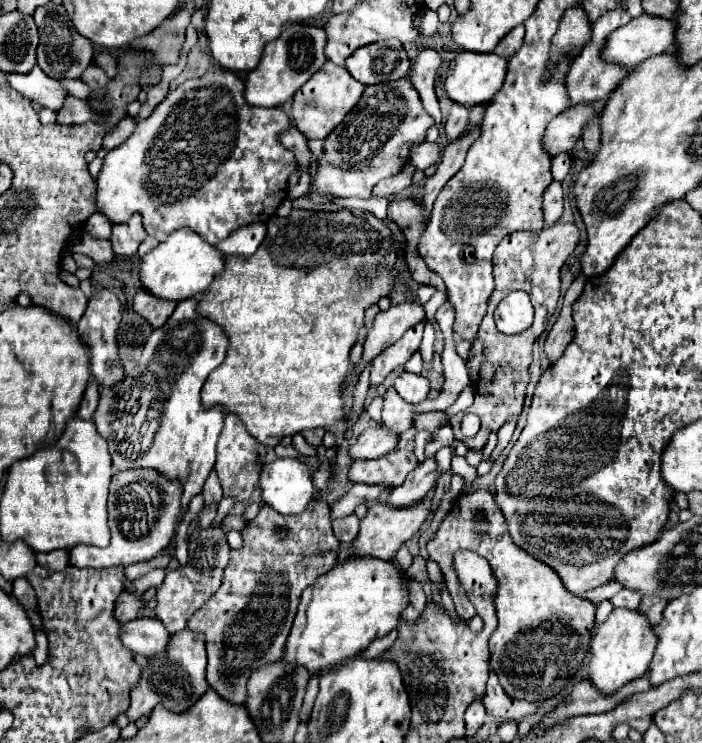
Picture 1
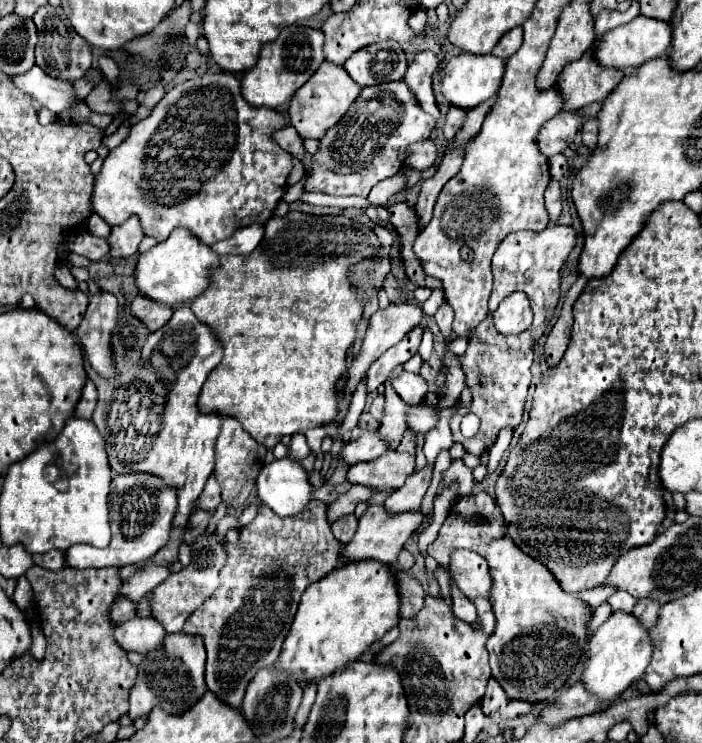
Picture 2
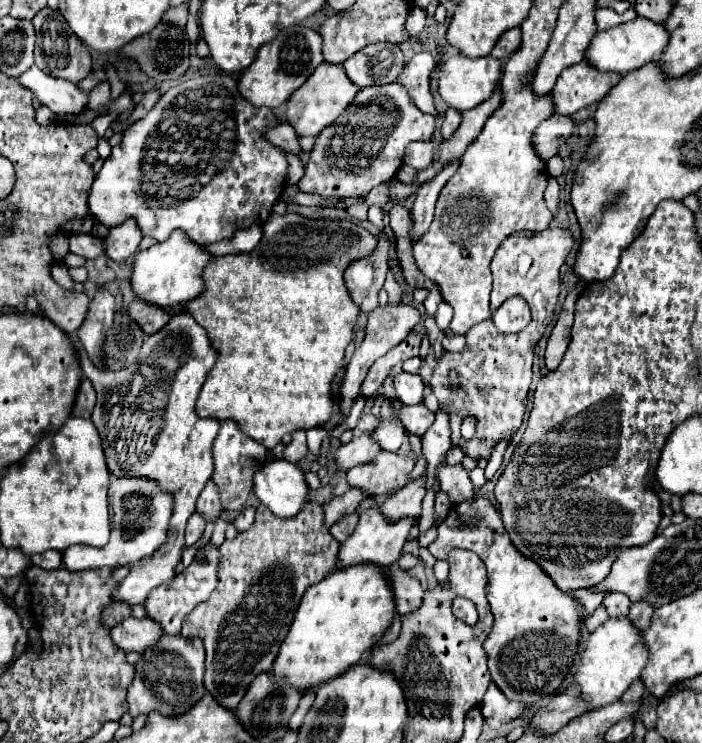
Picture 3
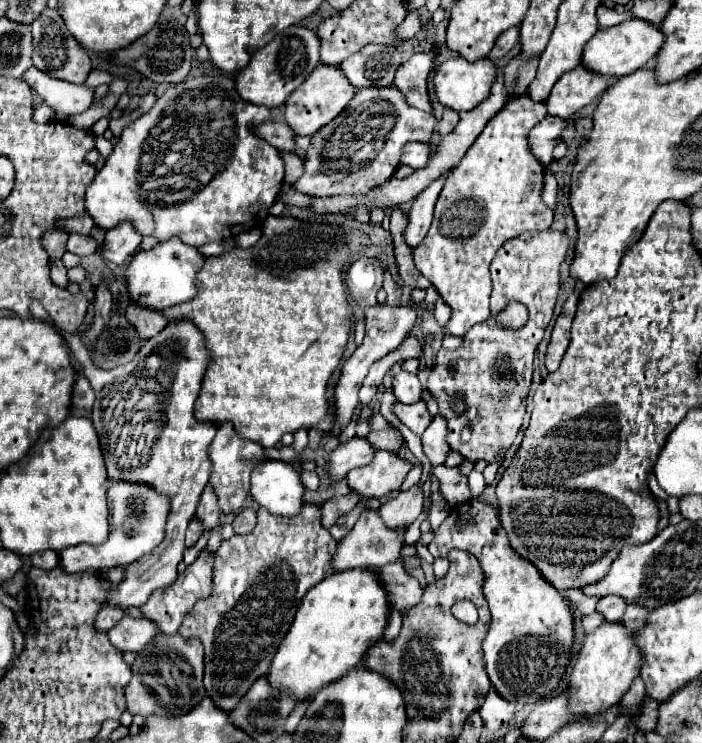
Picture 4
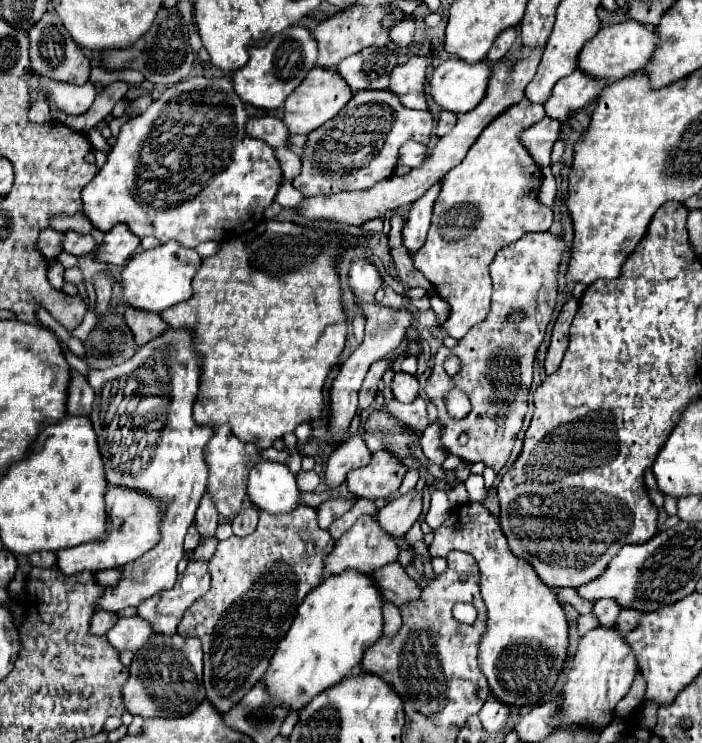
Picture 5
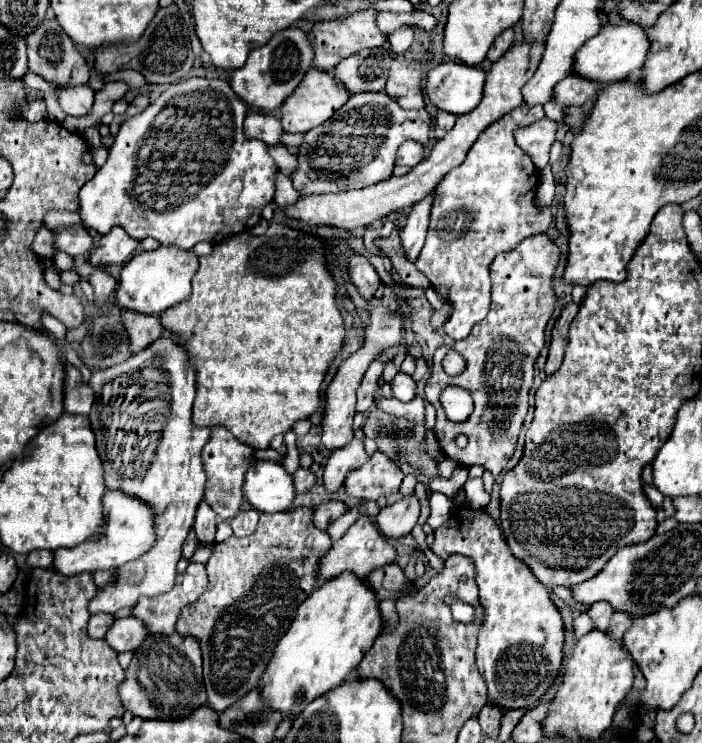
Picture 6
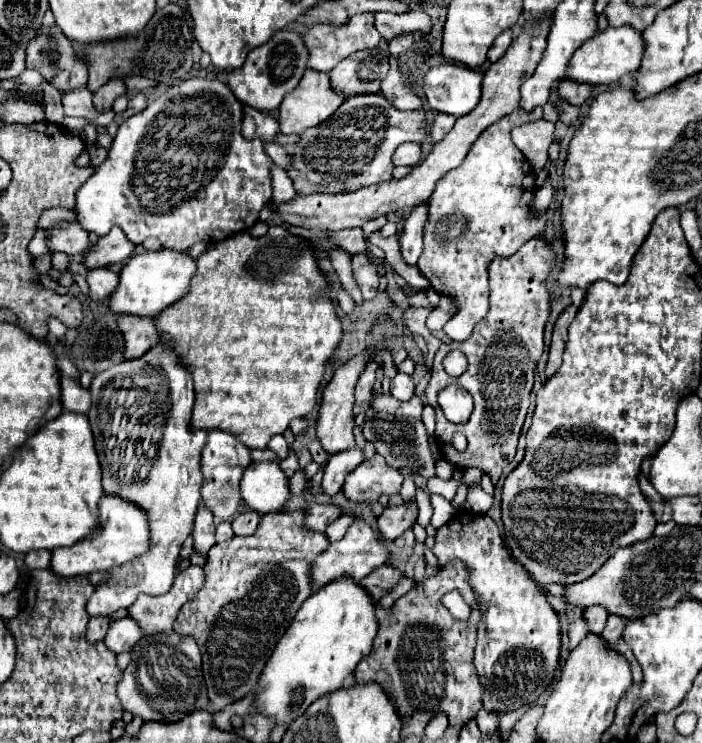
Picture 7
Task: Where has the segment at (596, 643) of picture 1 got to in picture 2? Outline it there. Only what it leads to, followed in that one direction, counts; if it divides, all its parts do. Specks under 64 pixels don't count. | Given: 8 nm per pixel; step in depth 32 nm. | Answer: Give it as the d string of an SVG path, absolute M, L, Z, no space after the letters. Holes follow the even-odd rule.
M614 612L588 640L588 660L582 674L582 682L586 688L596 694L600 700L614 700L620 692L628 688L628 684L640 680L652 658L652 638L648 628L630 612Z

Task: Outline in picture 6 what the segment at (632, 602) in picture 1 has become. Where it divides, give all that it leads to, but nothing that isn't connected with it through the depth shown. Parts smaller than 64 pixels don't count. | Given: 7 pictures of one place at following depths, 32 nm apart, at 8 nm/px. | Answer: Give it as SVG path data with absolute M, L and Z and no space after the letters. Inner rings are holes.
M600 602L600 604L592 604L590 610L588 610L590 618L594 620L594 628L598 630L606 630L610 626L610 620L612 616L616 614L616 610L612 608L612 604L606 604L606 602Z

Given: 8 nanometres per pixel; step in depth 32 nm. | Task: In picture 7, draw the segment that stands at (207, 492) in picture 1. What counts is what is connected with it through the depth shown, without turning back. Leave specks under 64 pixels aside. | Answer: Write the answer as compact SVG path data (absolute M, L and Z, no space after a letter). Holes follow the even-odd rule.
M200 504L198 512L196 512L196 524L194 524L194 548L196 552L206 554L216 542L214 542L214 516L212 512L208 512L208 508L204 508L204 504Z

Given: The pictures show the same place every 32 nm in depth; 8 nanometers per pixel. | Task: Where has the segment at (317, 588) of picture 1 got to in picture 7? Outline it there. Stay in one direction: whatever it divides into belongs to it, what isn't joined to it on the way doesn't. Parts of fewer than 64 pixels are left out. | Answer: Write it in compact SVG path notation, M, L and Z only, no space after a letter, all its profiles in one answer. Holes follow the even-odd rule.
M344 576L314 590L312 596L304 600L304 604L300 606L300 612L296 612L288 632L276 644L268 664L264 666L264 672L260 674L258 688L254 692L258 710L266 716L274 716L278 724L290 724L292 720L304 714L304 710L312 704L312 700L318 700L344 686L348 676L354 672L356 664L372 650L372 640L376 638L376 634L378 634L376 602L350 576Z

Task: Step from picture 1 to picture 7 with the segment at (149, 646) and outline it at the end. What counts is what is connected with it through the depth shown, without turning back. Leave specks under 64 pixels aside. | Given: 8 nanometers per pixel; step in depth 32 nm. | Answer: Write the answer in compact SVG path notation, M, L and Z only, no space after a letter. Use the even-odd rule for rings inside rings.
M128 616L128 618L114 620L110 624L110 630L104 638L104 644L116 654L130 652L140 642L142 636L144 636L144 632L140 630L140 624Z

